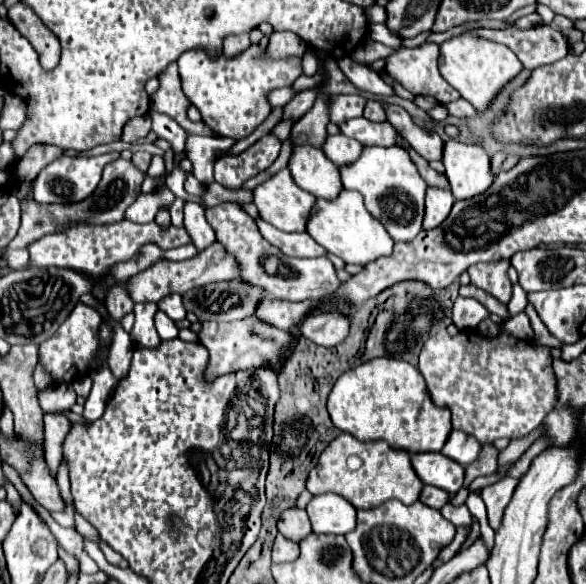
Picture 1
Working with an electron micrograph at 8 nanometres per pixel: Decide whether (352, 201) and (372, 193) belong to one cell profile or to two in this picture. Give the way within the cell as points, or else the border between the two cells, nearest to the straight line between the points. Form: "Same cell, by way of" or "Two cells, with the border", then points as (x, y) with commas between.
Two cells, with the border (344, 188), (346, 190), (358, 191), (363, 196), (367, 211), (370, 211), (371, 215), (378, 219), (387, 230)

